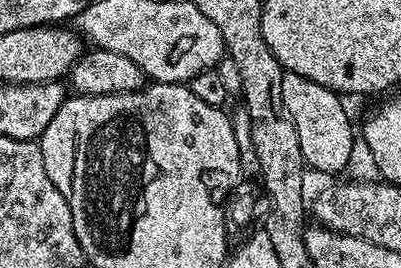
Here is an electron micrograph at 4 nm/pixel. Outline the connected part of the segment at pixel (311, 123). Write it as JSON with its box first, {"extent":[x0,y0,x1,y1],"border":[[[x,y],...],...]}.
{"extent":[280,71,356,172],"border":[[[283,71],[282,81],[280,82],[280,90],[284,97],[284,106],[288,109],[288,114],[292,114],[292,122],[296,122],[296,138],[300,138],[300,154],[302,155],[303,165],[307,169],[315,168],[318,172],[342,172],[350,164],[350,159],[354,156],[354,136],[356,140],[356,128],[350,125],[350,116],[346,113],[346,108],[342,105],[343,97],[339,93],[333,92],[330,88],[320,86],[320,82],[312,82],[312,78],[304,78],[295,72]]]}

